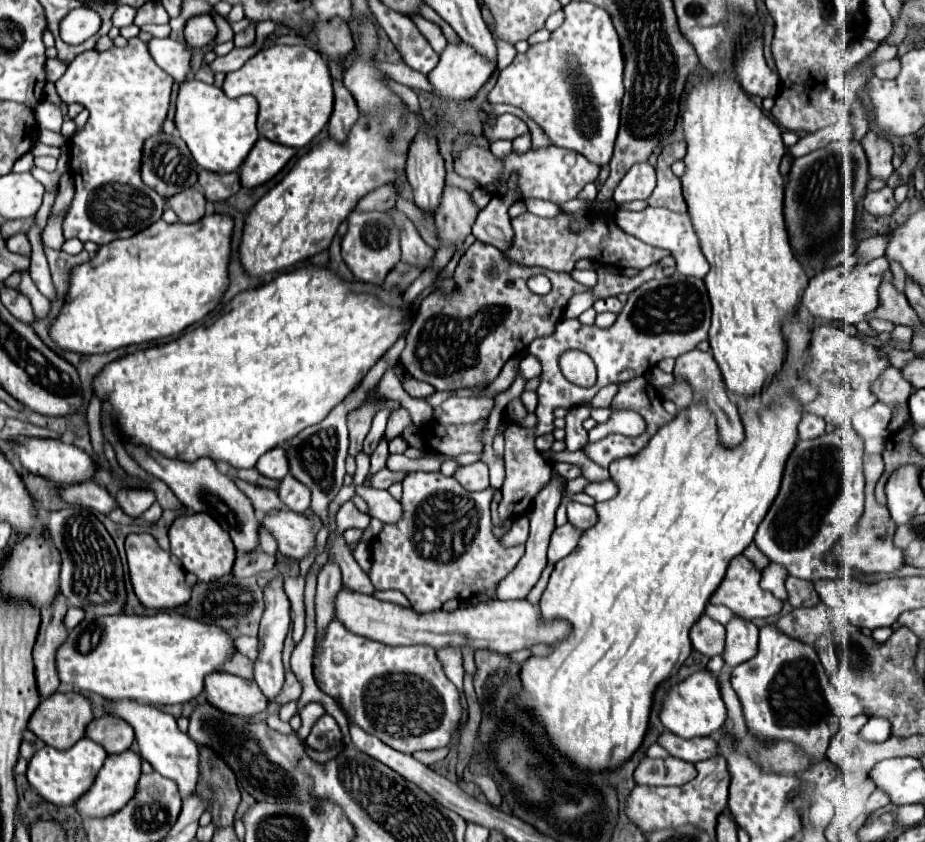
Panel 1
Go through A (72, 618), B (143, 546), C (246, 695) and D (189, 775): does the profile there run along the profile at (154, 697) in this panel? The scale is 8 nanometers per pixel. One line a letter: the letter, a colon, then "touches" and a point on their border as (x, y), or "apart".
A: touches (77, 624)
B: touches (165, 610)
C: touches (205, 678)
D: touches (136, 700)

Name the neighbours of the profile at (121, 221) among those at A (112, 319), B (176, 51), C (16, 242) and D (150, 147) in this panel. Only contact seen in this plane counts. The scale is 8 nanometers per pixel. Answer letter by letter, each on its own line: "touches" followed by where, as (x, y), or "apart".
A: touches (132, 235)
B: touches (158, 65)
C: apart
D: touches (140, 171)

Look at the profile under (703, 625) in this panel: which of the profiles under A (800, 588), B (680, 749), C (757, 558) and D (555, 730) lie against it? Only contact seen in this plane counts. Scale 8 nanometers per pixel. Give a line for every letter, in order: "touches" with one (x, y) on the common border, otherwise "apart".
A: apart
B: apart
C: apart
D: touches (691, 628)

